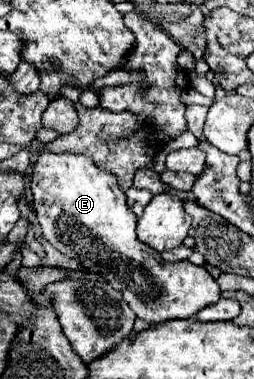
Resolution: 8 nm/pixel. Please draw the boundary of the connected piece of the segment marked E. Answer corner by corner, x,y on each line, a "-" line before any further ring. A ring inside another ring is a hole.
42,153
32,167
32,193
34,209
38,223
42,227
44,239
54,245
60,253
70,259
80,261
86,271
100,275
114,289
118,289
136,317
150,323
164,323
168,319
186,319
192,317
206,305
212,305
220,299
220,287
216,279
204,269
190,261
164,263
156,259
156,251
146,243
140,243
136,237
136,215
126,203
124,191
118,187
116,177
108,171
96,167
96,163
84,155
54,155

